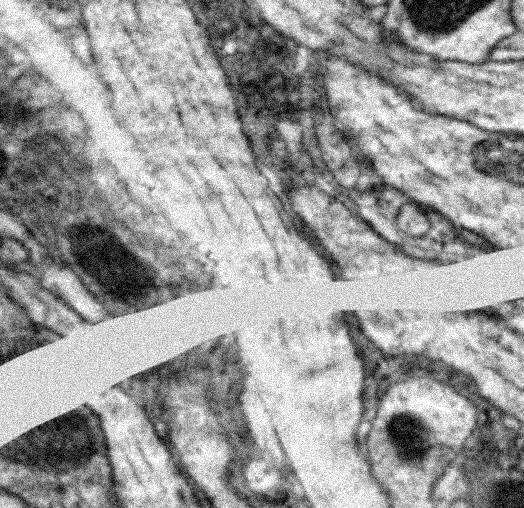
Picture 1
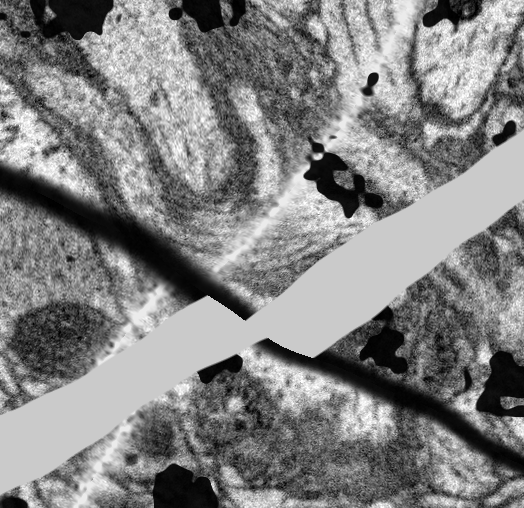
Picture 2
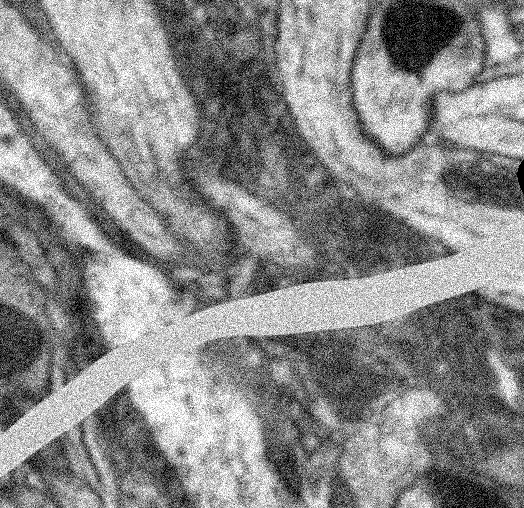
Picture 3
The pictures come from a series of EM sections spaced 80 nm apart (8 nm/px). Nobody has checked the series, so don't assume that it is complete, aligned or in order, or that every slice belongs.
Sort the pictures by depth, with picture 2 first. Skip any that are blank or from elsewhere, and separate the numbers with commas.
2, 3, 1

